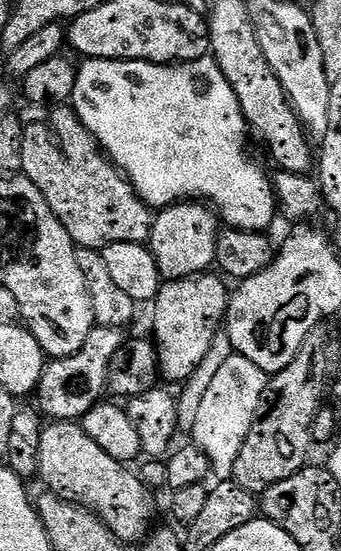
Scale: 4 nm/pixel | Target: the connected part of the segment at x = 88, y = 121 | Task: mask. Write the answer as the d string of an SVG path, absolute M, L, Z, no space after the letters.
M211 55L204 56L201 60L186 60L179 64L151 64L148 60L85 59L76 69L74 94L70 101L70 107L82 122L82 126L86 126L86 130L90 130L93 138L100 143L100 148L105 156L127 176L136 193L144 199L144 203L149 208L159 210L177 202L201 200L214 206L215 211L219 213L227 227L241 228L247 232L264 232L271 226L272 219L277 219L278 205L273 181L269 177L268 180L264 177L263 170L252 161L252 156L248 153L250 129L247 120L244 119L242 114L242 106L238 106L238 94L234 94L230 82L226 82L226 74L222 74L218 62L213 60Z

